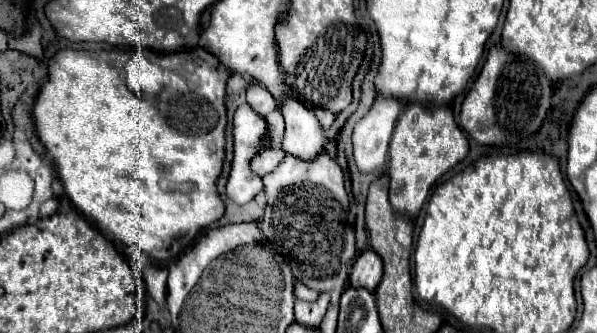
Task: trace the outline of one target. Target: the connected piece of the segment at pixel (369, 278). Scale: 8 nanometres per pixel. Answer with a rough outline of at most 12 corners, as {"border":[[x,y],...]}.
{"border":[[372,248],[358,256],[350,286],[374,292],[382,278],[382,258]]}

